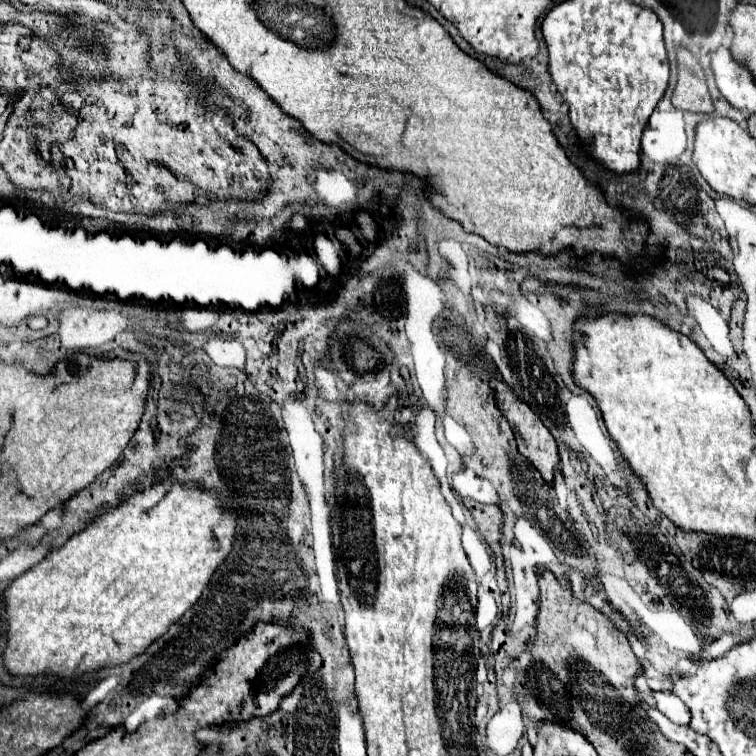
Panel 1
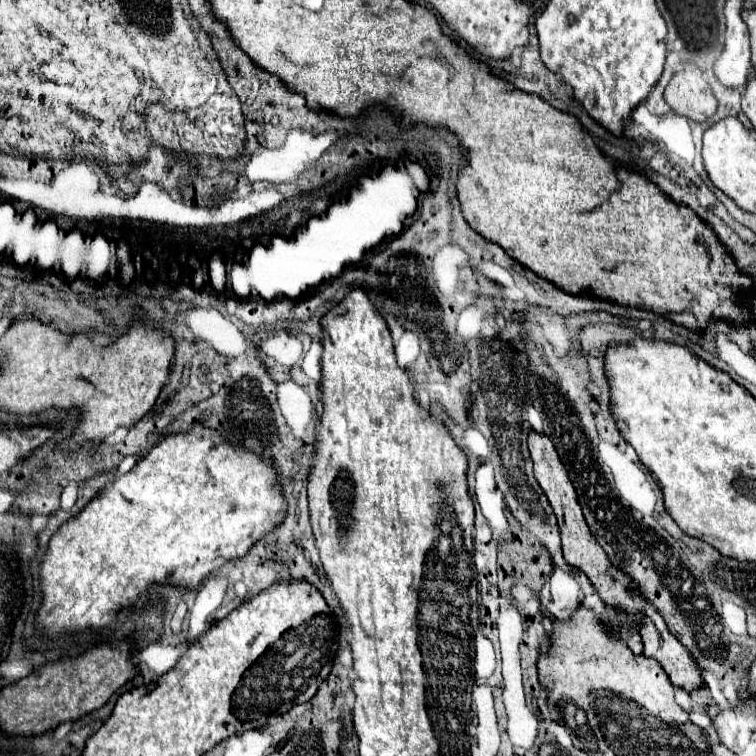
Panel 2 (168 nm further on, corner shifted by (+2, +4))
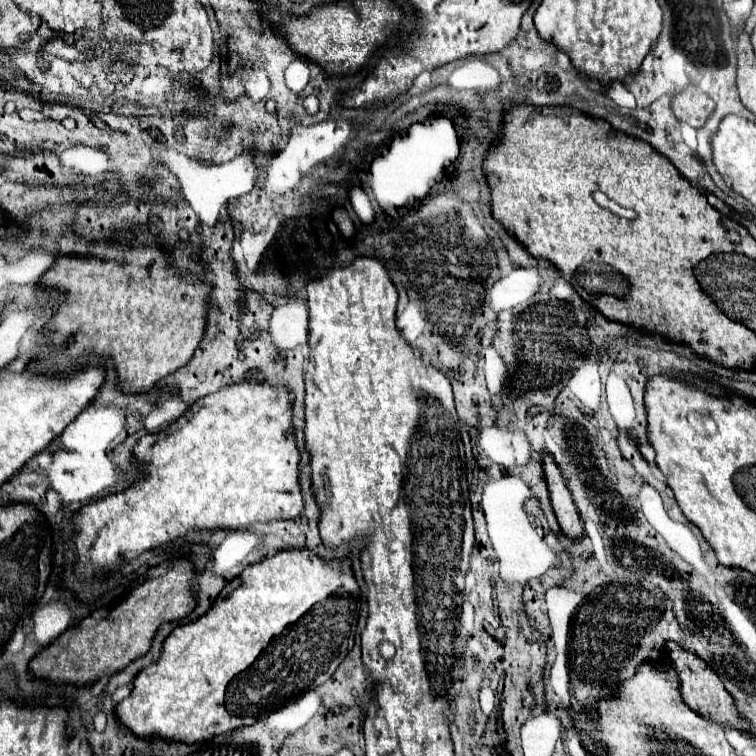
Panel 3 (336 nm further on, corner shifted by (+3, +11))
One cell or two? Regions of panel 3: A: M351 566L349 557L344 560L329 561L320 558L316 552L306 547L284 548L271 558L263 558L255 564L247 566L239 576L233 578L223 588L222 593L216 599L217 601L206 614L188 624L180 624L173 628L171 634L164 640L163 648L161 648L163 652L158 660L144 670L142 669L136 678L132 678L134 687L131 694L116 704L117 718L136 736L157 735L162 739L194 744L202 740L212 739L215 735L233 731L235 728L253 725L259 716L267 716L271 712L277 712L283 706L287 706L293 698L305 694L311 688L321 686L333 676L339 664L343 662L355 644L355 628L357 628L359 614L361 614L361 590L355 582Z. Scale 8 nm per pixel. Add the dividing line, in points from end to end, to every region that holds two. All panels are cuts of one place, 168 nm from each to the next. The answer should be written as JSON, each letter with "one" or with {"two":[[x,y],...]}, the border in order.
{"A":"one"}

